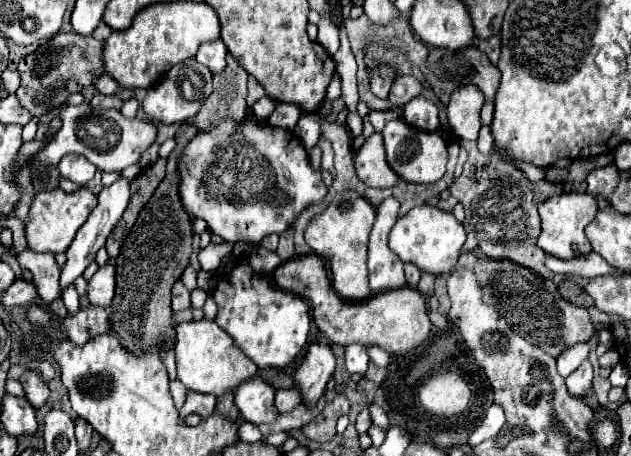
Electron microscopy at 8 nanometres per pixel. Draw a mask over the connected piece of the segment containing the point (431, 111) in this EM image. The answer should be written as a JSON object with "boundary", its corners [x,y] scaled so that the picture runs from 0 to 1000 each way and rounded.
{"boundary":[[[659,211],[640,232],[640,263],[650,276],[659,276],[666,285],[694,285],[697,281],[697,259],[694,259],[694,237],[681,219]]]}

